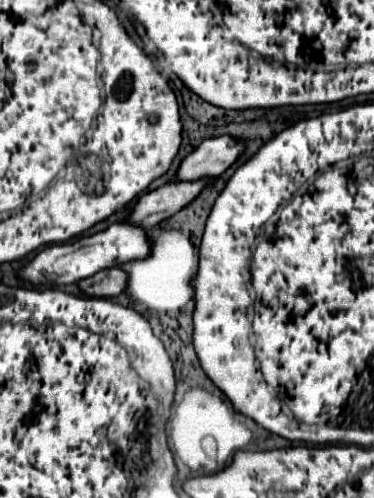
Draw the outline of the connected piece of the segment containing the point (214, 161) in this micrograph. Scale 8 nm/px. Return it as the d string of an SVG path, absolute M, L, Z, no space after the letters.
M230 136L204 140L178 166L174 182L196 182L202 178L220 176L244 150L242 142Z

